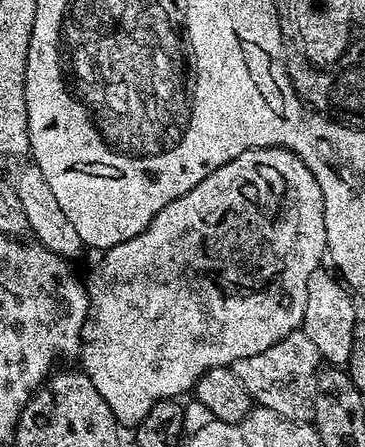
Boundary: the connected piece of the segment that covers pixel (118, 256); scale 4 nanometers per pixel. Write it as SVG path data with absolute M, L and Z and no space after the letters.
M254 149L237 155L229 163L225 163L217 171L213 171L197 187L193 187L185 195L173 199L141 231L141 235L133 235L133 239L125 239L125 243L117 243L117 247L106 250L95 269L87 286L87 318L83 324L81 342L82 372L101 391L101 399L109 403L109 411L113 411L120 426L136 427L145 419L150 408L158 401L179 399L182 393L190 394L198 383L199 377L210 369L222 369L234 366L235 362L249 355L257 355L257 351L265 351L265 347L273 347L285 335L296 332L302 326L305 315L305 295L309 275L324 264L327 253L325 239L325 203L321 195L321 187L309 171L306 163L287 149Z

